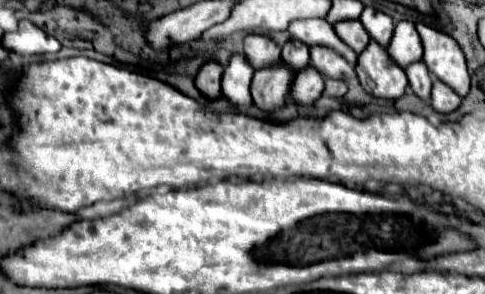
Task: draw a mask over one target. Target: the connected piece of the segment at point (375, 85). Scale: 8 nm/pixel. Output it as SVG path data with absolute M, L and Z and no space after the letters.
M374 40L358 56L356 74L366 94L386 100L398 100L404 96L408 78L400 66L392 62L388 52Z

